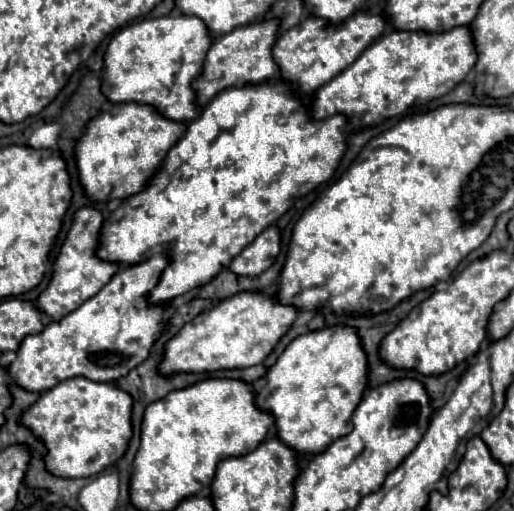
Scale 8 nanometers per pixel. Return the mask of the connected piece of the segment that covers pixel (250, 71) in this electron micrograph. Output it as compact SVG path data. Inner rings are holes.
M263 21L255 25L245 25L237 27L231 33L213 39L203 69L199 77L191 83L195 91L195 105L197 109L205 107L217 93L229 89L229 87L239 87L239 85L257 85L263 81L271 81L277 77L279 67L273 63L271 57L271 47L277 37L277 21Z

